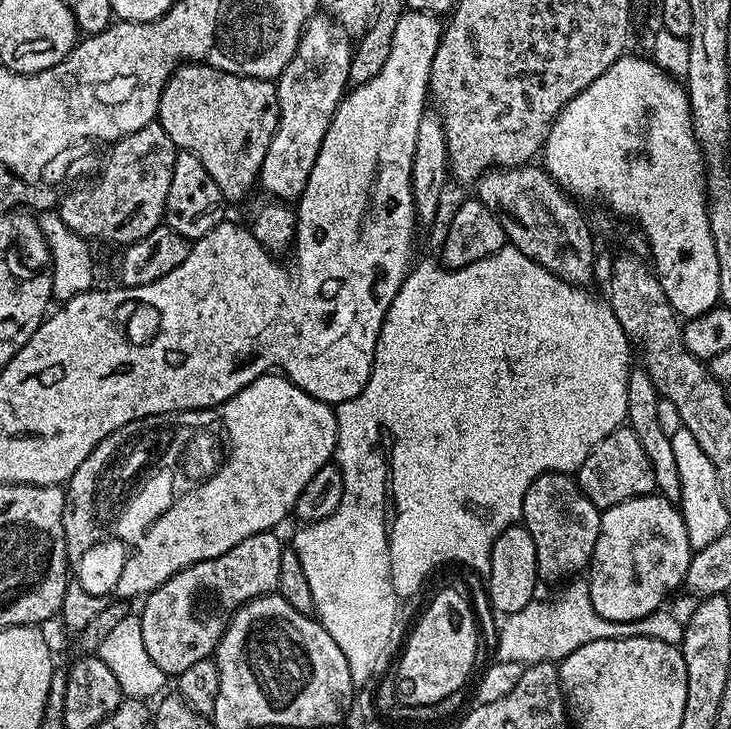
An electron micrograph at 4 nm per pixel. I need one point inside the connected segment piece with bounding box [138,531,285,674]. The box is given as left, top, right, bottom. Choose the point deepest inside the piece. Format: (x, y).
(183, 620)

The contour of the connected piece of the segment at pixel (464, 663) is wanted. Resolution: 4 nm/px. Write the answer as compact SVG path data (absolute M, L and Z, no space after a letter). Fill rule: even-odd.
M440 592L428 604L428 609L420 616L420 621L412 628L412 633L408 636L408 641L404 644L404 653L399 653L398 664L400 660L400 669L396 672L396 692L399 703L413 704L414 706L422 706L423 704L437 704L442 702L442 698L446 698L450 694L461 691L465 686L464 683L468 680L468 675L472 672L472 667L476 664L476 616L472 613L472 608L468 605L468 600L460 592Z

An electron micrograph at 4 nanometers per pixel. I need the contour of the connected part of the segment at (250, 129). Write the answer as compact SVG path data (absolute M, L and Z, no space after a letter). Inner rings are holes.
M186 64L177 68L160 95L158 123L162 130L170 134L179 151L193 152L199 158L228 202L242 199L251 190L252 184L254 188L279 121L280 107L273 81L230 74L211 68L209 64Z

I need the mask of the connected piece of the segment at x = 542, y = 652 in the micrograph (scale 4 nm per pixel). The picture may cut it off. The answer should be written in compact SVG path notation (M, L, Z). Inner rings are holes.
M576 578L562 594L552 602L544 604L535 603L534 610L534 636L502 636L498 640L499 661L516 661L523 664L538 661L559 662L574 650L581 649L589 642L602 640L618 640L626 637L652 637L667 644L679 645L684 636L684 625L674 618L672 612L666 608L659 608L650 615L628 623L614 622L598 614L590 599L590 590L587 579Z

